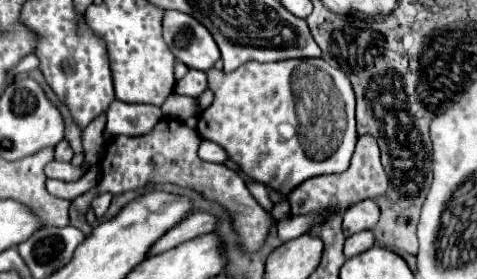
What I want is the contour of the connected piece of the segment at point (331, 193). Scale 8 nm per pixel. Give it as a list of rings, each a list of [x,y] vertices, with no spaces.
[[[364,135],[364,137],[358,137],[352,163],[344,173],[320,175],[320,177],[308,179],[302,185],[298,185],[298,189],[294,189],[288,195],[288,199],[290,199],[290,205],[292,205],[290,209],[292,209],[294,215],[298,215],[298,213],[318,213],[318,211],[322,211],[326,207],[332,207],[332,205],[338,205],[338,203],[344,203],[344,205],[352,207],[358,201],[374,199],[378,195],[384,195],[386,187],[388,187],[388,177],[386,177],[386,173],[382,169],[382,163],[380,163],[378,143],[376,143],[374,137]]]

